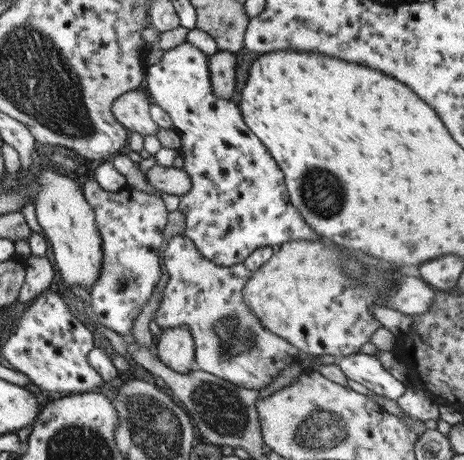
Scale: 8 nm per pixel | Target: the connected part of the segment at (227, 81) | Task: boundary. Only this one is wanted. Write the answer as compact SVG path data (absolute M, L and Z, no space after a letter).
M217 51L209 58L213 93L221 99L230 99L235 91L236 52Z

